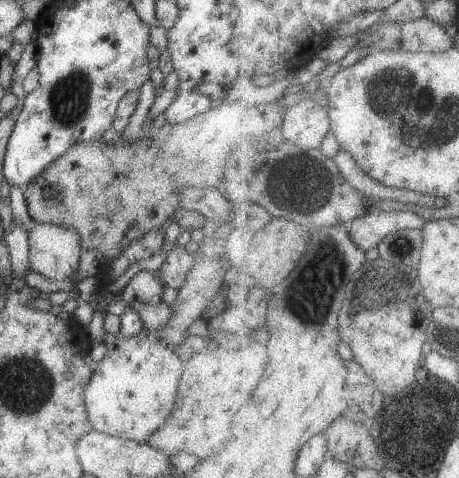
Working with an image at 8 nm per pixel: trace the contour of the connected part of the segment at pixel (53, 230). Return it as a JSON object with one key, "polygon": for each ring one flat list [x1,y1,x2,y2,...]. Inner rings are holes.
{"polygon":[[37,223,28,232,32,270,51,280,65,280,78,269,82,253,77,231]]}

